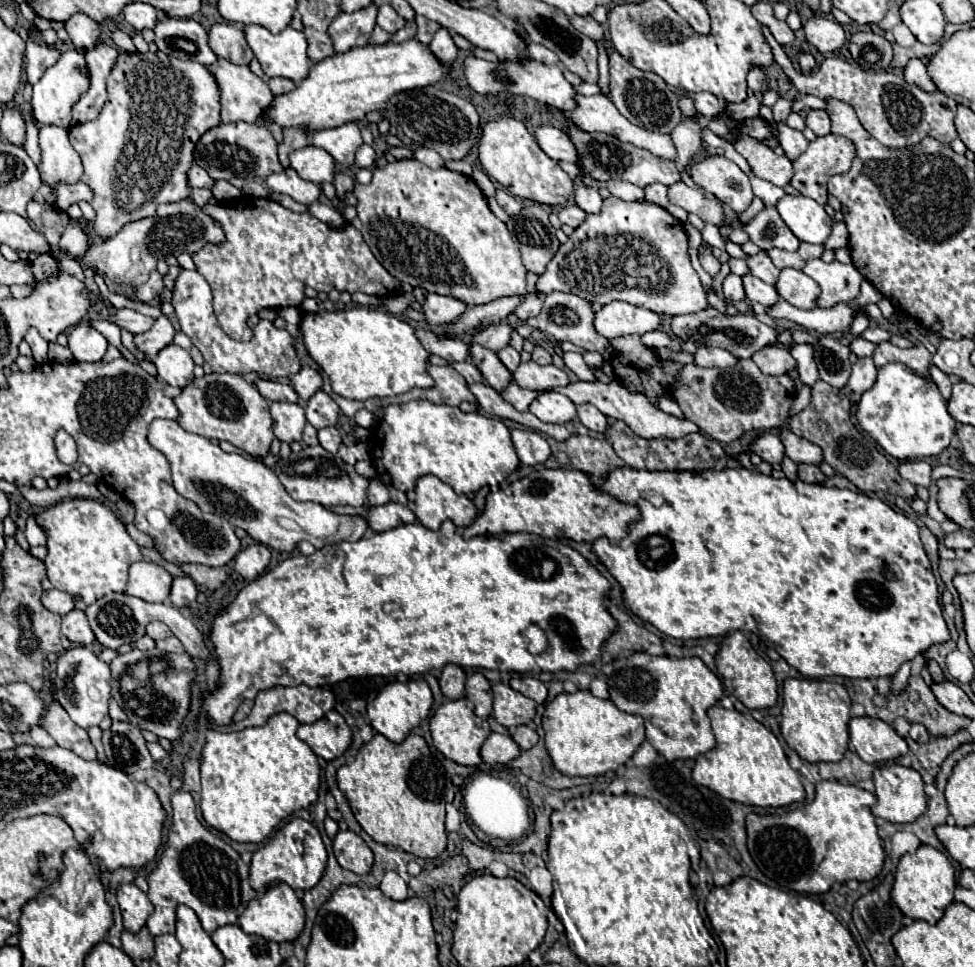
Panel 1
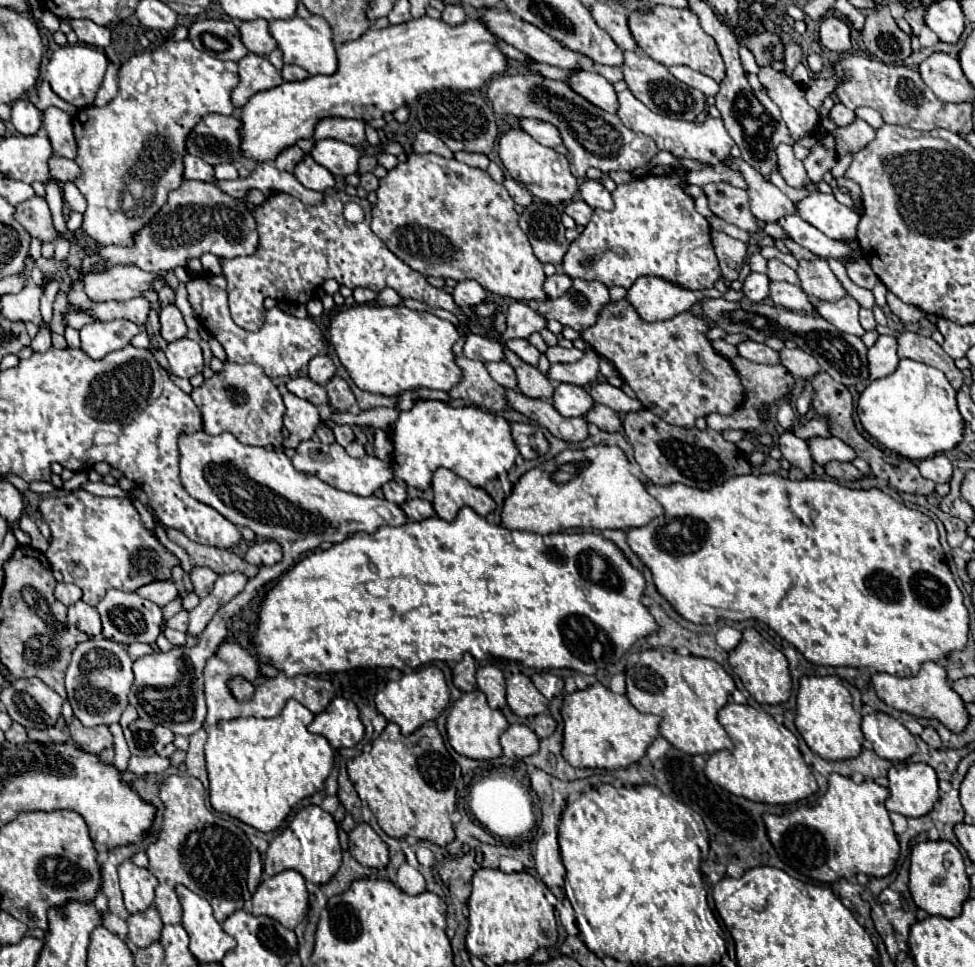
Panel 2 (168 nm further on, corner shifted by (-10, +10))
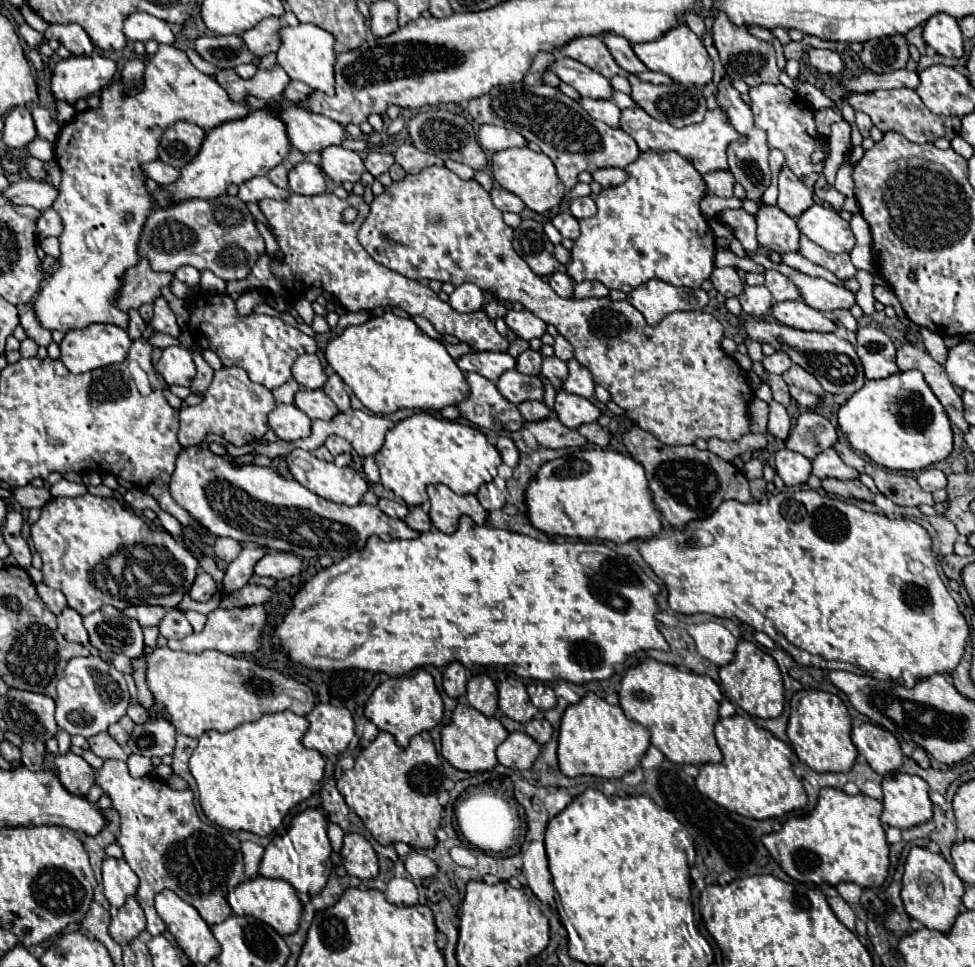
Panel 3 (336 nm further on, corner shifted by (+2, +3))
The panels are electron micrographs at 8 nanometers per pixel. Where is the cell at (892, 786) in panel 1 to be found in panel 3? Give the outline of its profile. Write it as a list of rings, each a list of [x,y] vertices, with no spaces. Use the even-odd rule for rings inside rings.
[[[894,772],[884,776],[884,812],[882,824],[894,828],[910,828],[932,818],[932,802],[928,798],[928,784],[920,776]]]

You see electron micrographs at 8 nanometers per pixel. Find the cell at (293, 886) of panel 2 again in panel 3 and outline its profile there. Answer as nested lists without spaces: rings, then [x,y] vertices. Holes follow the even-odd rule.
[[[256,876],[254,880],[246,880],[238,884],[230,894],[228,894],[228,904],[232,906],[236,916],[254,916],[260,922],[272,926],[278,934],[294,934],[298,930],[298,922],[302,916],[302,904],[296,896],[296,890],[284,882],[284,880],[270,880]]]

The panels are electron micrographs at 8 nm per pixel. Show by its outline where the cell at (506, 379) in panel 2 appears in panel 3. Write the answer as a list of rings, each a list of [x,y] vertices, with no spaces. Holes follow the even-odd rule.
[[[516,370],[504,372],[498,378],[496,388],[506,400],[514,404],[520,404],[524,400],[542,400],[542,382],[538,376],[524,376]]]

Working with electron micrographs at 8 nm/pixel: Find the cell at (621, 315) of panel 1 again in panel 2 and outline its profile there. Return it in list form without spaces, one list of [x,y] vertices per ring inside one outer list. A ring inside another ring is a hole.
[[[640,277],[636,279],[636,283],[628,289],[628,301],[636,307],[638,315],[644,319],[644,321],[666,321],[666,319],[672,319],[674,315],[682,313],[682,311],[688,311],[694,303],[702,301],[702,299],[716,299],[724,298],[729,301],[740,301],[744,294],[741,291],[736,291],[730,288],[727,293],[720,293],[716,291],[714,287],[712,289],[704,289],[704,291],[692,291],[692,289],[686,289],[686,287],[680,287],[680,285],[674,285],[666,279],[660,279],[660,277]]]

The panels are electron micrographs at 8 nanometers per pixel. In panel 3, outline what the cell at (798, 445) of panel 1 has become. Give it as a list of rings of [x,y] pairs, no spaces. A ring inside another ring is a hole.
[[[824,450],[812,460],[812,474],[818,478],[838,478],[838,480],[852,480],[858,478],[858,472],[842,462],[842,458],[834,450]]]

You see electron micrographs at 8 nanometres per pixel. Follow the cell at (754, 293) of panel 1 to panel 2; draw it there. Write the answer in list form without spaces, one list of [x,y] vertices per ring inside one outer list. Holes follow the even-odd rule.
[[[770,283],[770,297],[776,305],[786,307],[790,311],[804,311],[804,313],[816,313],[810,297],[792,283]]]

